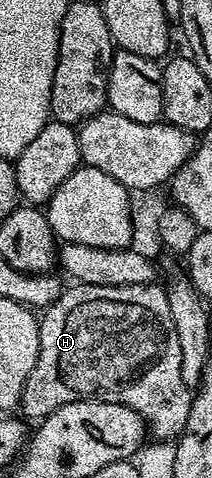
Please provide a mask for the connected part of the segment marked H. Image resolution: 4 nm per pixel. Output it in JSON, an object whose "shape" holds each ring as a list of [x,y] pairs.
{"shape":[[[77,282],[72,287],[65,286],[60,292],[60,296],[47,307],[43,312],[40,324],[40,348],[38,349],[38,361],[26,377],[26,385],[20,394],[19,410],[24,410],[25,420],[33,419],[39,421],[48,414],[49,411],[56,411],[67,403],[76,403],[80,399],[97,399],[103,403],[117,403],[126,405],[140,414],[150,432],[151,438],[156,441],[172,441],[179,436],[186,425],[186,417],[192,408],[193,392],[182,381],[180,372],[180,346],[178,345],[178,333],[174,330],[174,317],[170,317],[170,301],[167,290],[163,286],[148,284],[128,284],[128,285],[102,285],[86,284]]]}

